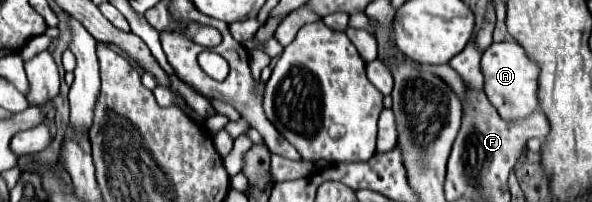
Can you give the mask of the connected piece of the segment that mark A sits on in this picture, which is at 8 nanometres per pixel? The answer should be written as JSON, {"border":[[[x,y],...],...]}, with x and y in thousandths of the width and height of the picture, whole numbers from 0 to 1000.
{"border":[[[831,208],[828,238],[814,267],[814,356],[818,356],[818,446],[831,525],[841,545],[845,584],[872,604],[892,584],[899,554],[912,545],[909,495],[909,376],[912,327],[892,287],[875,208]]]}

